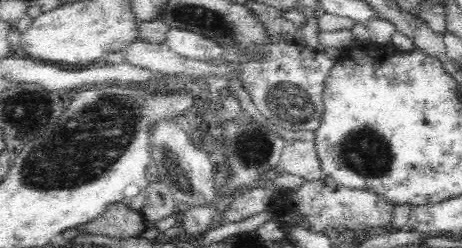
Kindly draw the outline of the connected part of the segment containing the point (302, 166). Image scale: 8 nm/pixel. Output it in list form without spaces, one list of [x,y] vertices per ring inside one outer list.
[[[302,139],[285,142],[277,170],[298,175],[306,180],[325,177],[320,160],[317,158],[315,145],[312,141]]]

